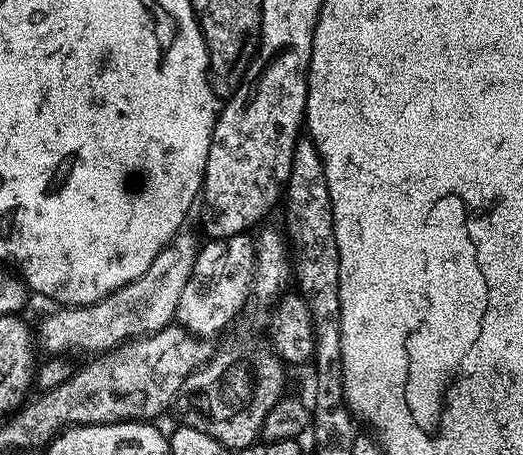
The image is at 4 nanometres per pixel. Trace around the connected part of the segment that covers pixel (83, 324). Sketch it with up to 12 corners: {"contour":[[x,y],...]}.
{"contour":[[187,231],[140,279],[42,321],[50,355],[101,355],[160,331],[200,248]]}

